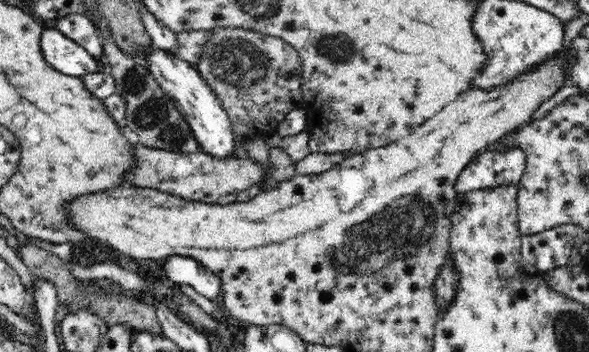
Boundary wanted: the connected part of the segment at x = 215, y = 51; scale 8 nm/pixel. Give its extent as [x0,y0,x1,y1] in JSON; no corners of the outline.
[195,27,302,140]

